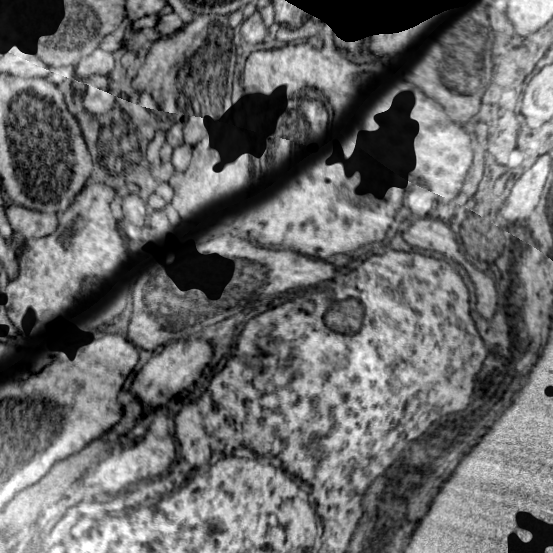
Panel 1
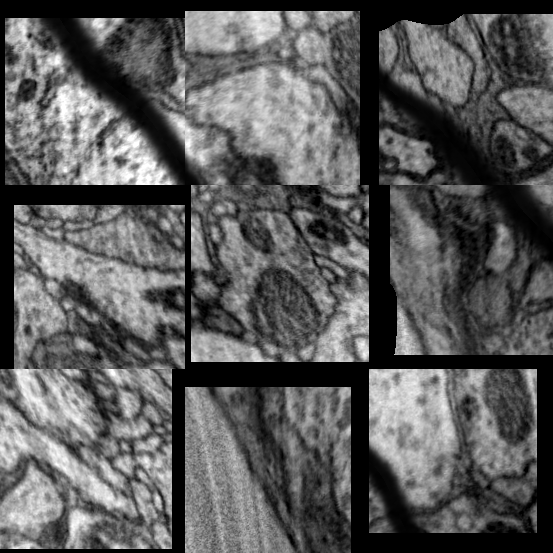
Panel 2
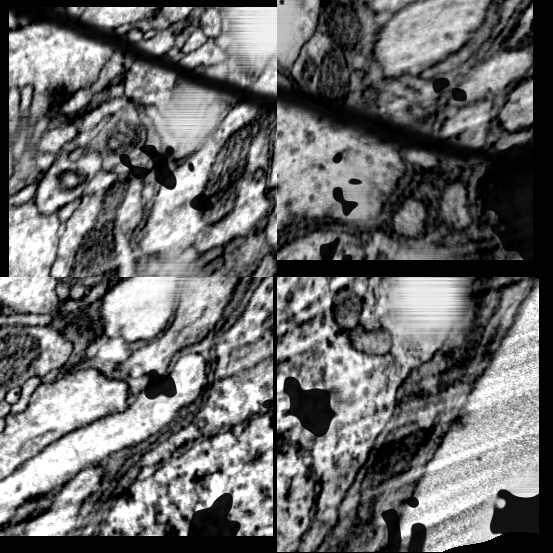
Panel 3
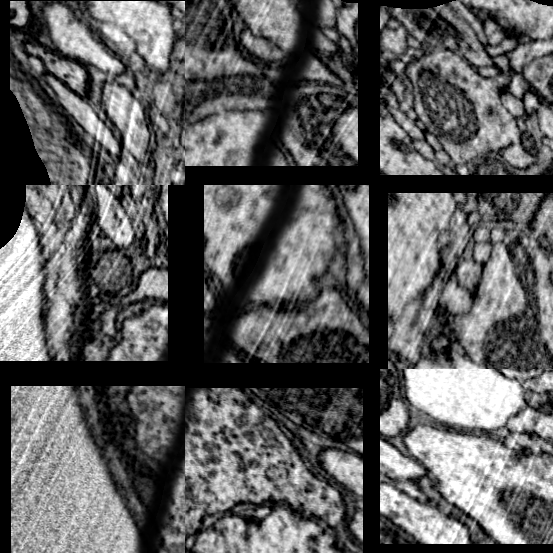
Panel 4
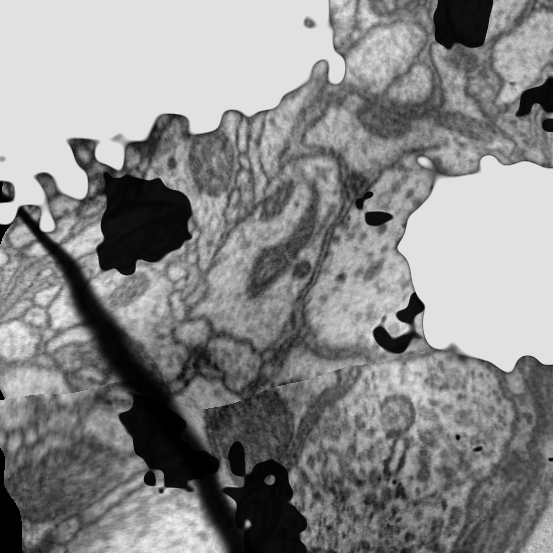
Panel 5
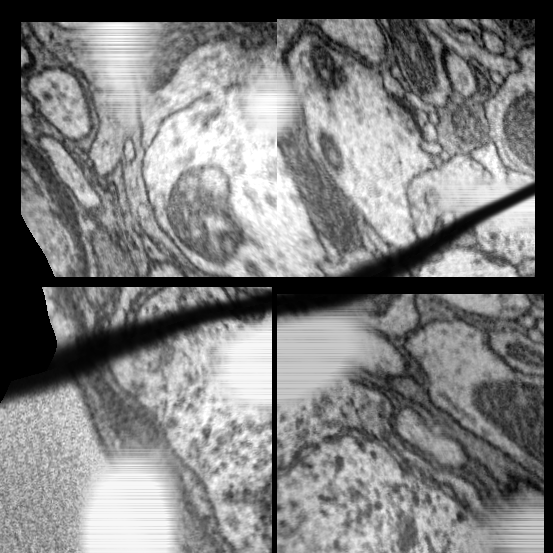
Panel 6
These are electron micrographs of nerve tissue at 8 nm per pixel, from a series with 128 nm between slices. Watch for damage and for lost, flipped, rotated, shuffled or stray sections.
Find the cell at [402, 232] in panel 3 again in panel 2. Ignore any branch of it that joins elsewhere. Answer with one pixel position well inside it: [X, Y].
[543, 282]

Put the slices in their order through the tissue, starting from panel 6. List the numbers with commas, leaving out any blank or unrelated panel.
6, 1, 4, 5, 2, 3

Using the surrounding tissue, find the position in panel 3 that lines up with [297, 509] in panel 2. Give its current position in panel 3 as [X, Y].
[436, 421]

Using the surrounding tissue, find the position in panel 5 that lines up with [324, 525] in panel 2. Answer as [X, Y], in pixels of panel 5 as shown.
[474, 530]

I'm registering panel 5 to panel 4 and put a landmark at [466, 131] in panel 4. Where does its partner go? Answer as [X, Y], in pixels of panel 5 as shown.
[197, 176]

